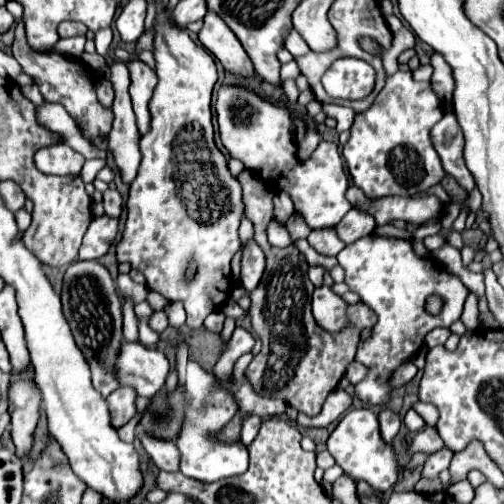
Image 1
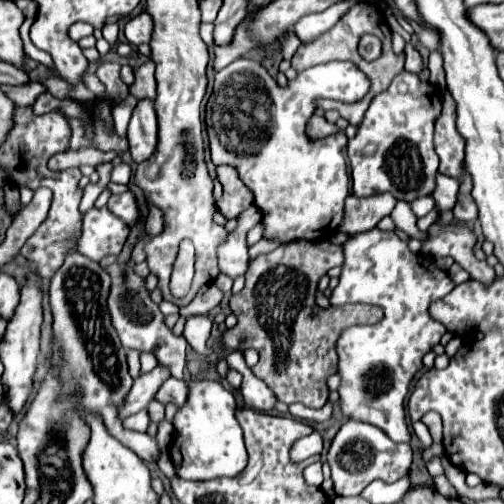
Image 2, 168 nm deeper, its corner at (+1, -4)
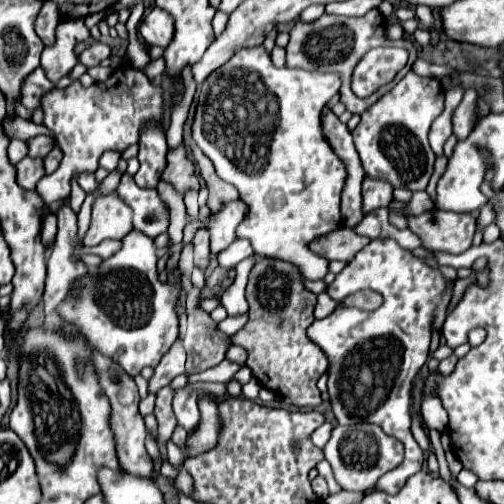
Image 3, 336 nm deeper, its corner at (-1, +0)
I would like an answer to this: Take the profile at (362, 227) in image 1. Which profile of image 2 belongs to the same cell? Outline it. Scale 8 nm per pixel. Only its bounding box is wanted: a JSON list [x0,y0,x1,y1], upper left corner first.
[338,193,396,235]

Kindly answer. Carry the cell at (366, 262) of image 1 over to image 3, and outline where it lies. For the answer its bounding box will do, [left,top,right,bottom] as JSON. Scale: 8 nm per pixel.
[306,239,452,493]

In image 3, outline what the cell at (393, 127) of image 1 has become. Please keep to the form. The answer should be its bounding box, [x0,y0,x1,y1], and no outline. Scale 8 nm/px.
[352,69,444,191]

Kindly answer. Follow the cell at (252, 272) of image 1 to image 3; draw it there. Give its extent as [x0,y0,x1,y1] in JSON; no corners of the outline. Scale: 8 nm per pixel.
[184,201,246,255]

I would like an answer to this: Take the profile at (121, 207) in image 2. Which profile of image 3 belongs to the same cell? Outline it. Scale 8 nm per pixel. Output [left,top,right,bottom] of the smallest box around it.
[116,173,170,239]

